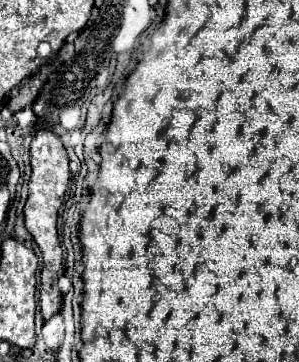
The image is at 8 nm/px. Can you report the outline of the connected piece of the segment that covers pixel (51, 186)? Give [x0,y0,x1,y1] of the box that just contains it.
[25,131,69,319]

